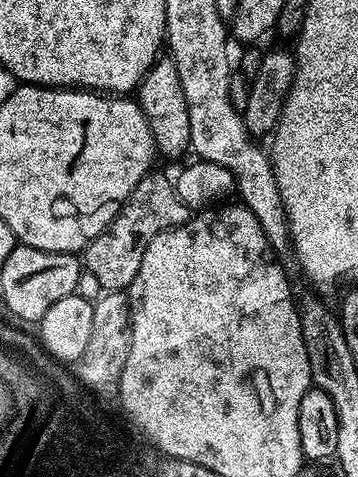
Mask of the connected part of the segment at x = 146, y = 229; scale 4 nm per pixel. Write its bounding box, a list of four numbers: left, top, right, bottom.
[82,171,190,291]

